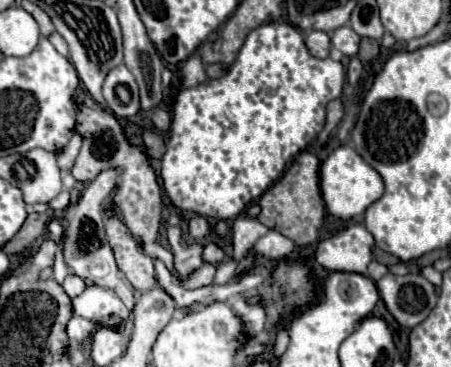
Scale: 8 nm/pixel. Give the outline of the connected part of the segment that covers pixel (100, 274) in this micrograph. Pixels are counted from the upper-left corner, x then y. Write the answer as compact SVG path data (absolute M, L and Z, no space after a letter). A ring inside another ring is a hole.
M107 169L107 171L99 173L95 177L95 181L91 181L87 185L79 203L75 205L73 215L67 217L67 225L65 225L65 233L63 233L63 259L73 275L85 279L87 283L95 283L95 285L115 291L119 295L119 299L129 309L133 309L133 303L135 303L133 289L115 263L113 249L107 243L107 235L105 235L105 227L103 227L103 201L105 201L105 197L111 195L115 183L117 183L117 171Z

